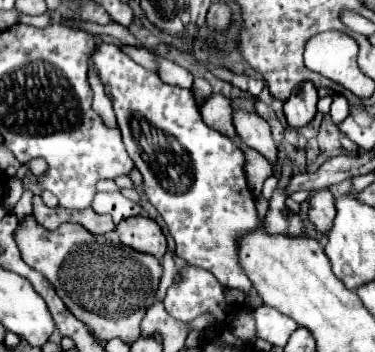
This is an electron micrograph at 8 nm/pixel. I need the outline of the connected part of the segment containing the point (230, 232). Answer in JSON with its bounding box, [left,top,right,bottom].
[92,42,260,296]

